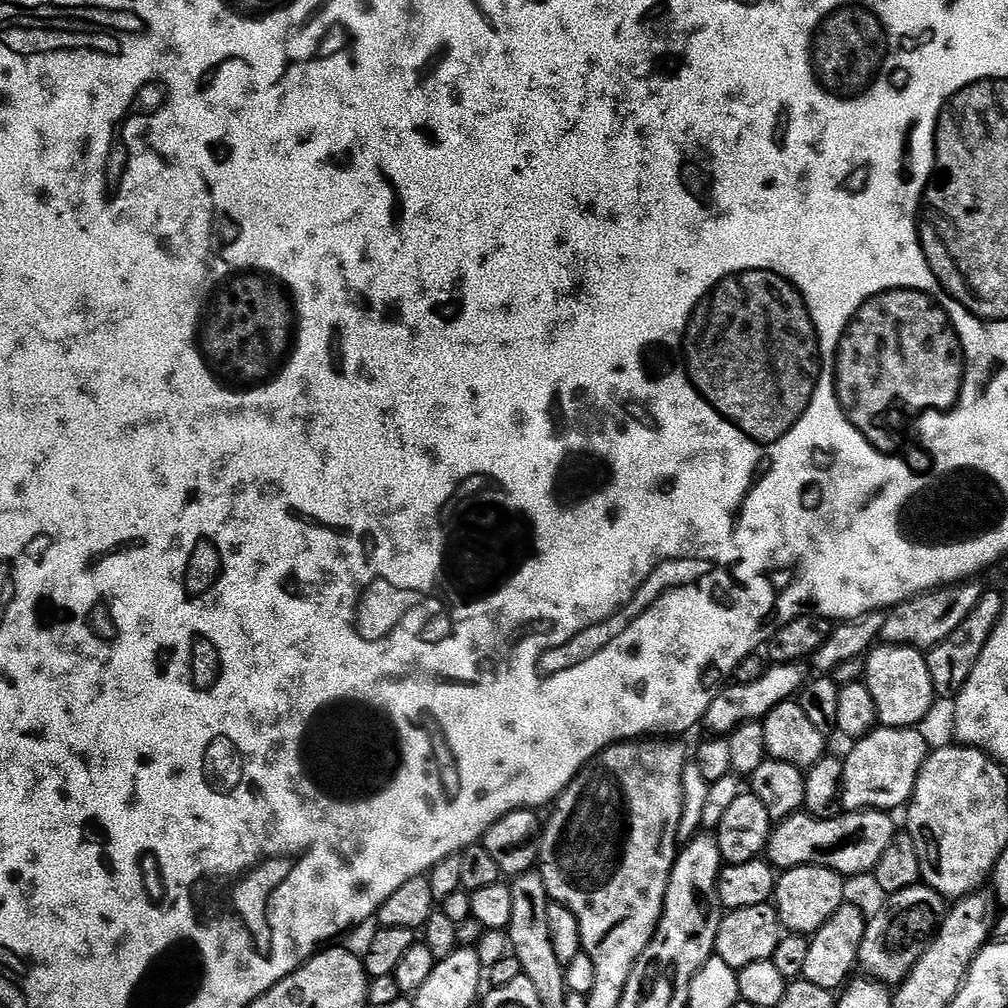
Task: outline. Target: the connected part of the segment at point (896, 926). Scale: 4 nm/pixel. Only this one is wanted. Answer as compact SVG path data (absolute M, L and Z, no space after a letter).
M921 882L913 888L887 897L884 909L868 920L868 929L862 938L858 968L865 977L885 986L899 986L914 970L914 966L932 942L946 911L945 897Z

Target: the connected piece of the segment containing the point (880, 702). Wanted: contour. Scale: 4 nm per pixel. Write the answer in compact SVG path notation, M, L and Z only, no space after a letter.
M876 646L866 656L866 683L870 694L874 694L876 719L886 728L916 728L928 716L932 708L932 699L938 693L932 685L932 675L928 669L925 653L918 648L907 646Z

